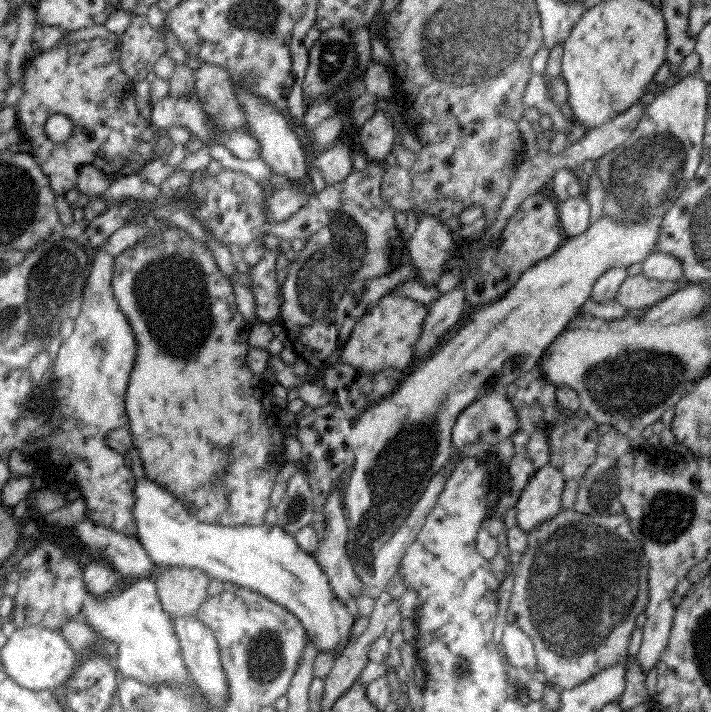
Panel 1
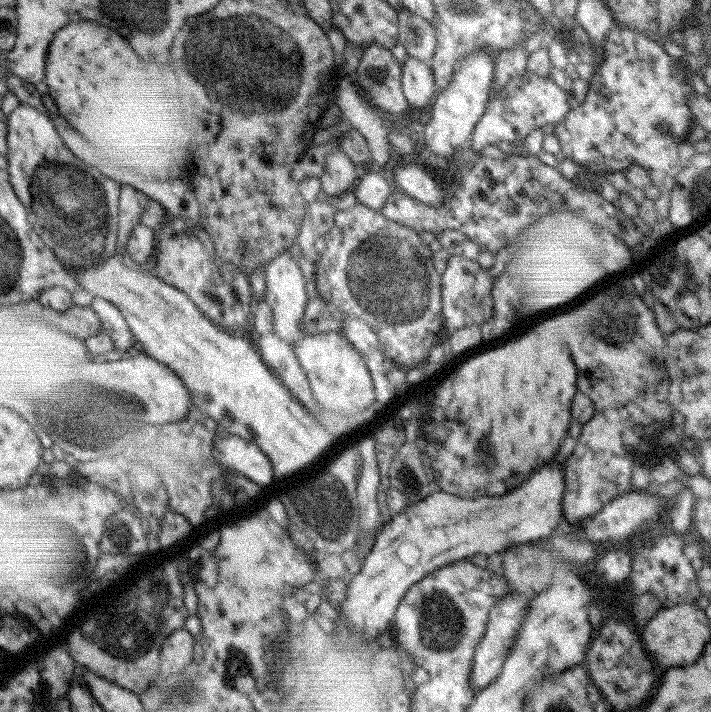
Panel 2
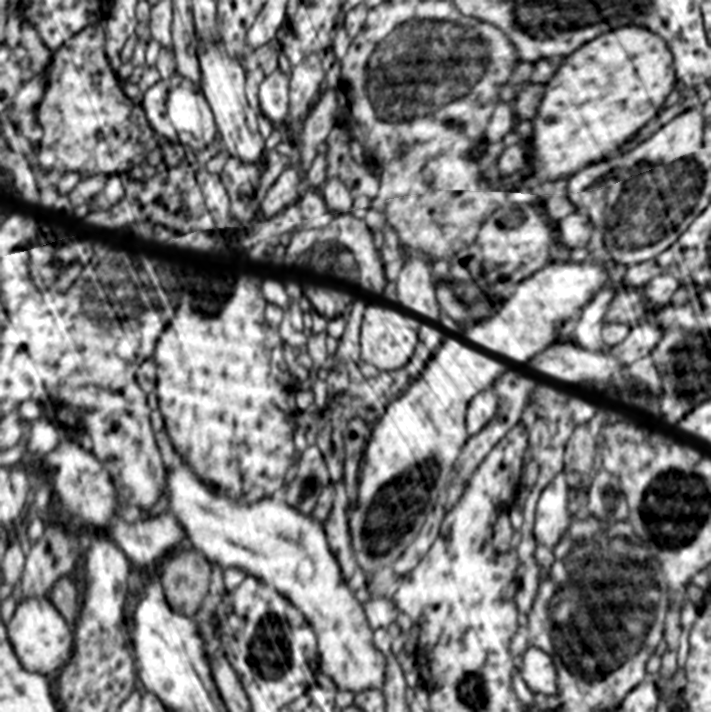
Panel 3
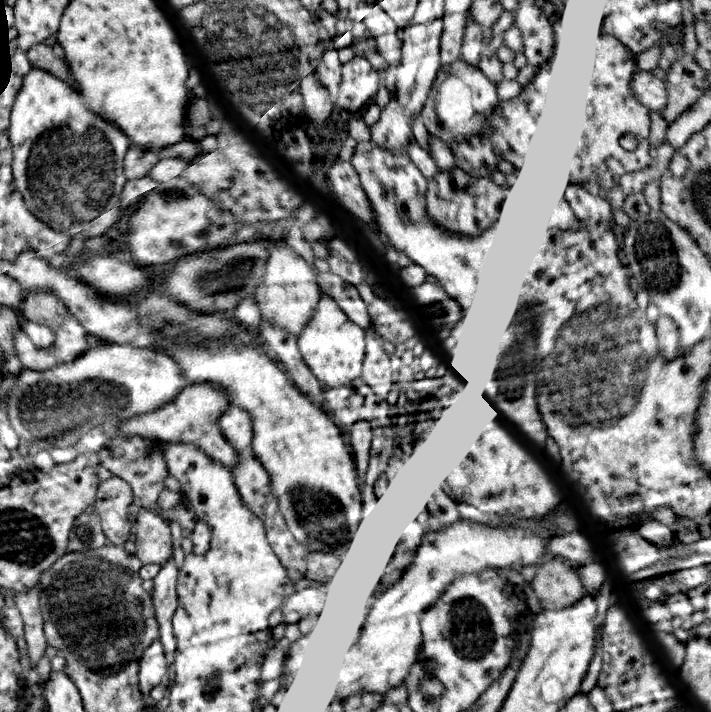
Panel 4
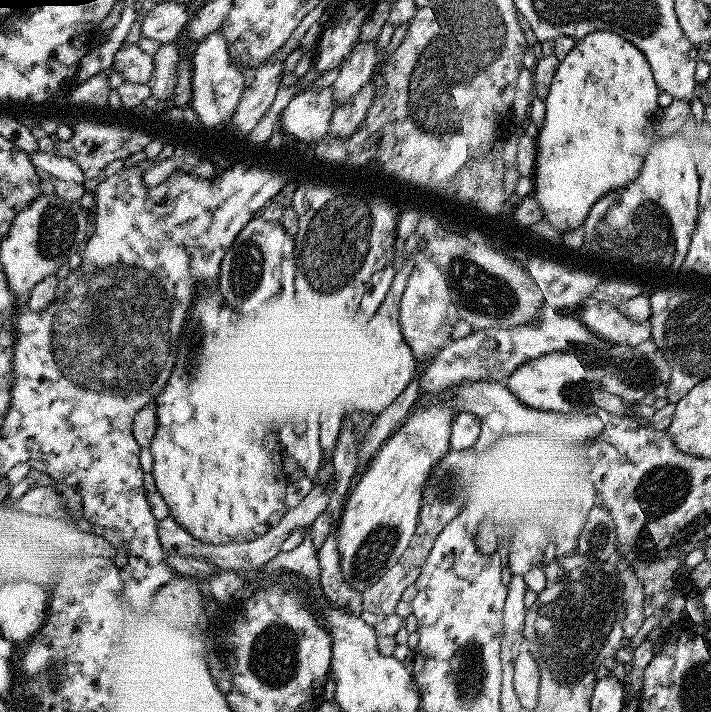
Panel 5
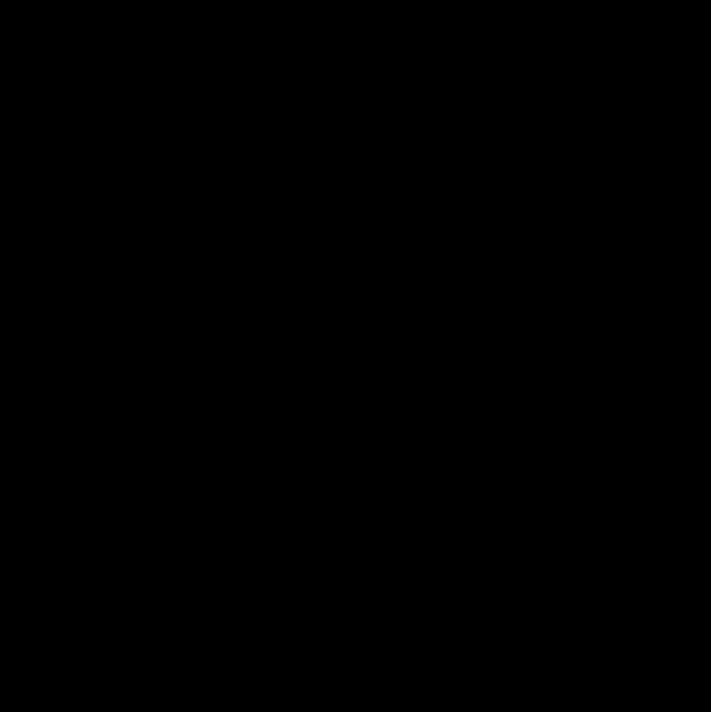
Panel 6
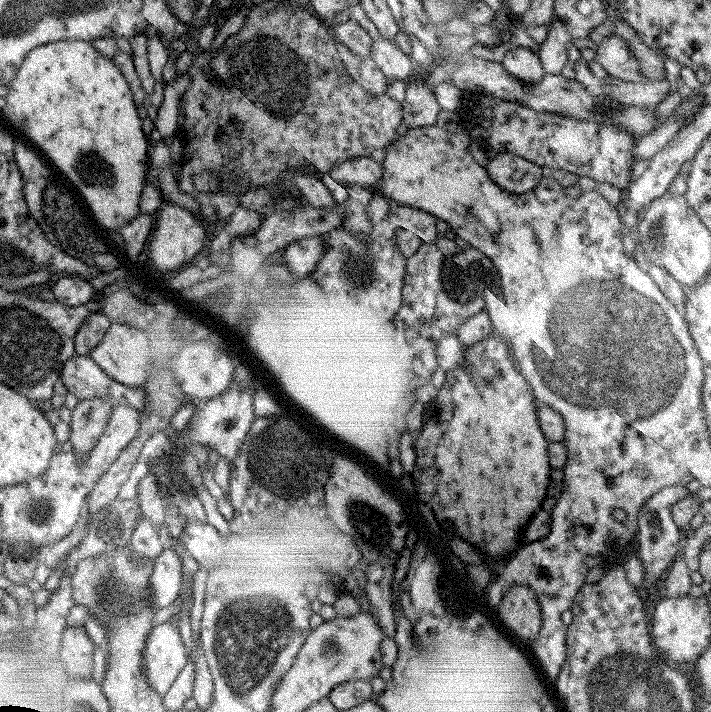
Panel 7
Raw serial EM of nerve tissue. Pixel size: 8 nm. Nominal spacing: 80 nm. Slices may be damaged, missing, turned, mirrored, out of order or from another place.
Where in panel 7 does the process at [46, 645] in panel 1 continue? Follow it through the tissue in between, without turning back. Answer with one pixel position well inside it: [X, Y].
[680, 628]

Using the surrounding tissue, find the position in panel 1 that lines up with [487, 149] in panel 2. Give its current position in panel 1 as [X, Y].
[234, 154]

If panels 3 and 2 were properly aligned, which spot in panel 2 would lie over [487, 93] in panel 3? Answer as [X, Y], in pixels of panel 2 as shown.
[190, 93]

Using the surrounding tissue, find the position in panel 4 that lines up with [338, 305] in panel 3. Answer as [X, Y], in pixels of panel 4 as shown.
[389, 330]

